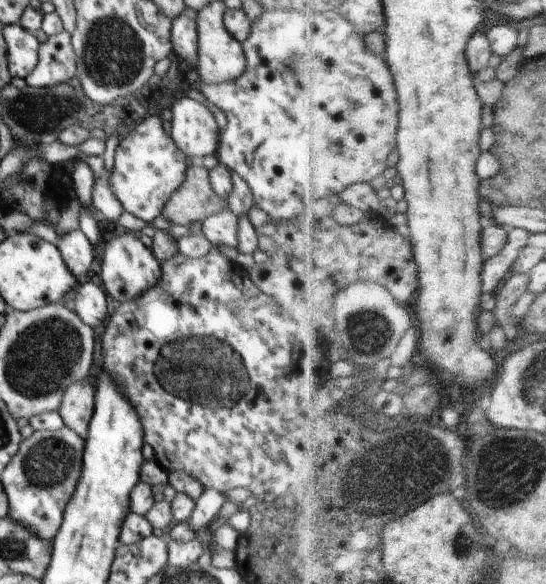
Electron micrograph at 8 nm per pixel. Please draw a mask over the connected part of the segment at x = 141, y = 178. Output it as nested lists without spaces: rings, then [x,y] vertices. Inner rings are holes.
[[[151,113],[135,129],[121,138],[115,151],[114,167],[110,174],[110,191],[125,211],[151,223],[159,217],[168,199],[186,177],[186,155],[166,134],[162,117]]]

